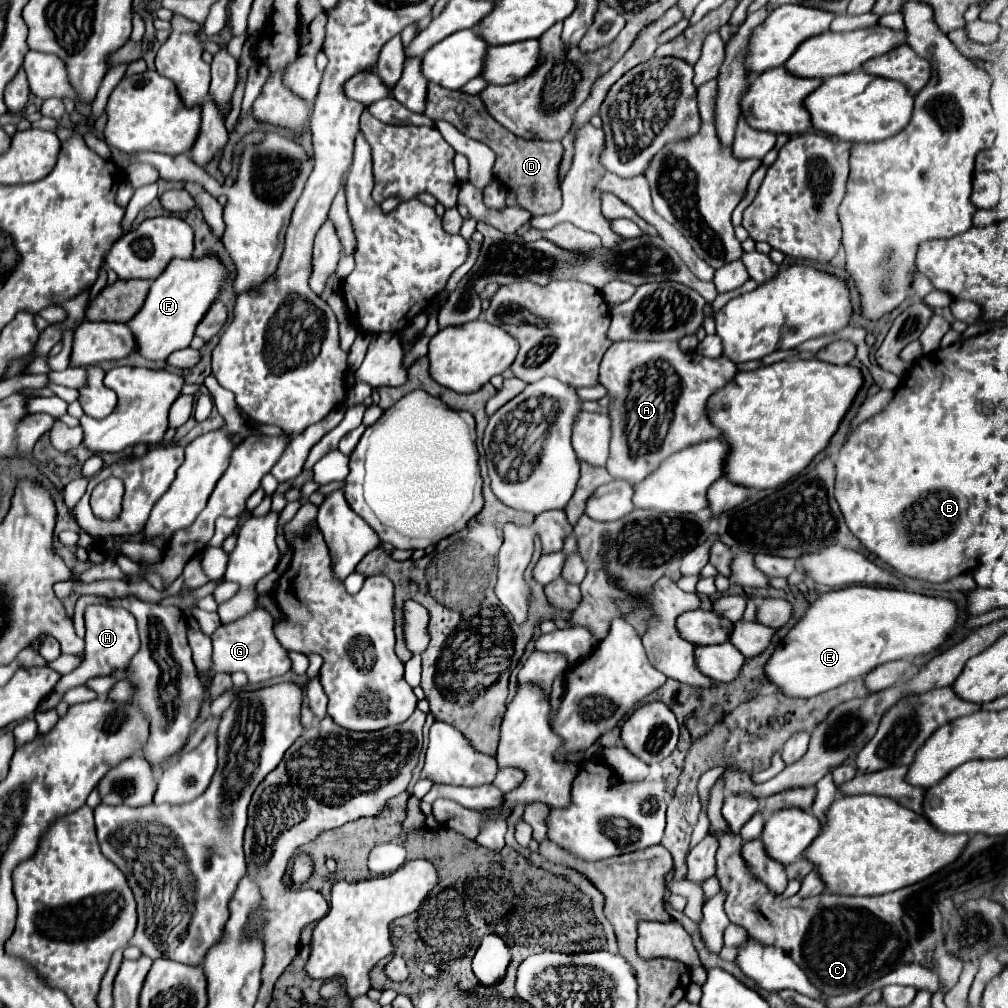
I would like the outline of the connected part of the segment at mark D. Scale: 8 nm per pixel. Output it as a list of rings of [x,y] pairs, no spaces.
[[[429,84],[427,88],[427,108],[425,114],[431,120],[447,120],[463,130],[463,134],[471,136],[487,144],[497,160],[493,164],[493,176],[503,184],[511,186],[507,190],[515,190],[519,194],[519,206],[529,210],[533,216],[553,214],[561,208],[561,190],[559,190],[559,164],[563,158],[561,142],[541,142],[541,140],[525,140],[509,132],[505,126],[497,124],[489,112],[485,112],[485,102],[479,96],[471,96],[459,90],[447,90],[437,84]]]

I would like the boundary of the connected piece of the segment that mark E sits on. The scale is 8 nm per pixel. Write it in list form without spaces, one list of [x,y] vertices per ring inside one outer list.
[[[849,586],[833,590],[817,598],[799,624],[785,636],[783,644],[773,652],[765,672],[769,680],[787,696],[809,698],[821,692],[833,690],[849,680],[863,678],[873,668],[893,662],[893,660],[911,660],[941,648],[947,638],[953,634],[959,622],[959,606],[949,598],[933,598],[907,590],[893,588],[873,588],[873,586]]]

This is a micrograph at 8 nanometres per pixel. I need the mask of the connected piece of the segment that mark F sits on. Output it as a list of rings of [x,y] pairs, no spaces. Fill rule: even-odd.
[[[215,254],[187,260],[173,258],[167,264],[165,272],[151,284],[143,308],[129,322],[129,328],[133,328],[133,334],[137,338],[139,354],[149,360],[167,360],[171,352],[187,348],[195,336],[197,324],[219,298],[227,278],[229,270]]]

